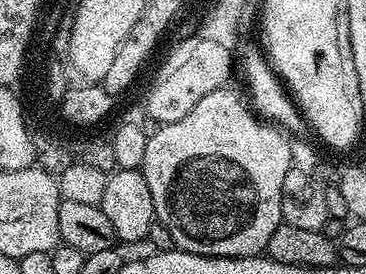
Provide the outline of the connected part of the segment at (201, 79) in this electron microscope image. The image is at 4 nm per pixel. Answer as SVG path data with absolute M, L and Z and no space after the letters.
M205 37L209 39L185 39L182 41L178 47L173 47L169 51L169 56L166 57L165 60L161 63L161 68L157 71L157 76L153 79L153 84L149 87L149 92L145 95L145 111L147 114L150 115L151 118L154 119L154 124L157 125L164 125L166 123L174 123L175 121L179 121L179 117L187 117L187 113L194 107L199 101L203 101L203 97L207 97L207 93L211 93L212 91L218 91L219 88L226 86L228 82L228 75L229 75L229 53L231 57L231 51L224 47L223 44L220 43L220 38L217 37Z

